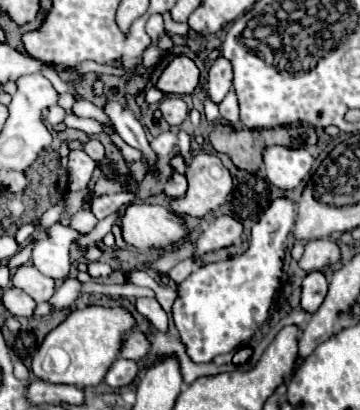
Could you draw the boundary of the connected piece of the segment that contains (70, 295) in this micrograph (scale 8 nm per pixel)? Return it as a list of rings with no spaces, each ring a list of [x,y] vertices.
[[[66,279],[56,289],[56,293],[52,295],[50,303],[54,307],[58,307],[58,309],[64,309],[64,307],[70,307],[78,295],[80,295],[80,283],[78,283],[78,279]]]

